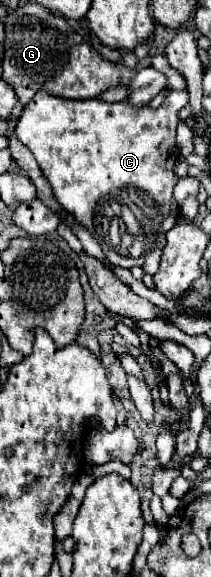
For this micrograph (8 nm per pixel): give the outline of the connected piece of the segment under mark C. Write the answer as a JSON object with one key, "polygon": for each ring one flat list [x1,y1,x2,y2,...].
{"polygon":[[182,90,182,92,168,92,164,96,164,102,158,110,152,110,152,108,140,108,140,110,120,110,120,102,102,102,98,98,90,98,90,100,62,100,58,96,52,96,52,94,46,94,46,92,38,92,32,102,24,108,18,124,16,124,16,136,18,140,34,154,42,174,46,176,52,192,54,192,54,198,56,202,68,212,72,214,82,226,86,226,90,230,90,234,98,240,98,244,102,246,102,252,104,256,114,264,114,266,120,266,120,268,132,268,132,266,140,266,144,272,148,274,154,274,158,272,158,264,160,264,160,256,162,256,162,250,166,246,166,232,178,222,178,210,176,206,172,204,174,198,172,198,172,190,178,182,176,174,174,174,174,164,176,164,176,158,178,158,178,152,176,152,176,126,178,126,178,110,184,108,188,104,188,94]]}

